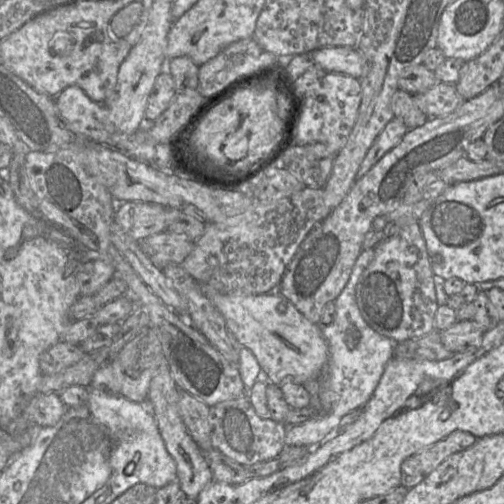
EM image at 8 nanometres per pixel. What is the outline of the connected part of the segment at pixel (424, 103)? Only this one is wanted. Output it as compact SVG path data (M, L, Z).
M438 82L421 94L415 94L417 107L428 118L438 118L454 112L465 100L457 92L455 84Z

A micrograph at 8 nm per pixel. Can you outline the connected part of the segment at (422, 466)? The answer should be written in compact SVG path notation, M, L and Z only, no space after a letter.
M455 430L445 438L406 458L401 464L401 485L411 489L424 480L450 455L471 447L477 438Z

